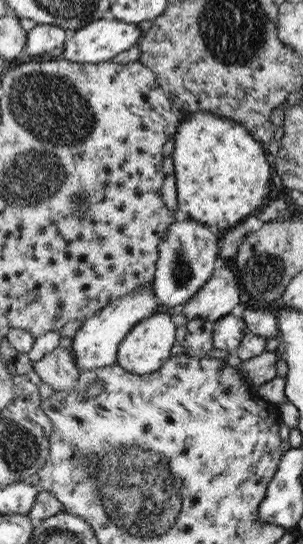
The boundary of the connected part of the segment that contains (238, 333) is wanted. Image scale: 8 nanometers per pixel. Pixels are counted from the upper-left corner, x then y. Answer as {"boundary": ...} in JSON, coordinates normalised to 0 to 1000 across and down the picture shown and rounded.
{"boundary":[[[762,575],[716,586],[706,605],[706,638],[769,649],[799,632],[802,619],[815,614],[815,594],[802,583]]]}

